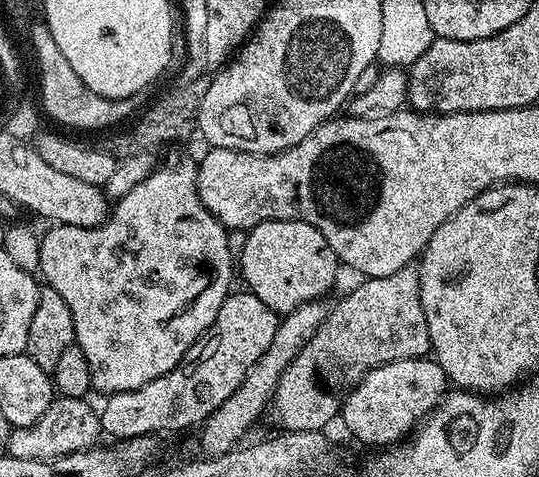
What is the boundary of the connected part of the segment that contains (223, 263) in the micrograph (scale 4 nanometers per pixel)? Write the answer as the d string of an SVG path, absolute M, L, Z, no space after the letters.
M180 154L170 155L168 162L169 166L161 165L154 169L152 174L146 176L141 183L136 184L126 196L115 199L107 220L102 224L97 226L52 224L47 227L49 230L45 234L43 232L40 238L39 273L44 274L43 281L46 285L54 288L54 292L58 292L58 296L62 296L62 300L66 300L66 305L70 308L70 316L74 320L74 332L76 333L75 345L82 348L82 352L86 356L86 364L90 364L92 390L100 393L100 396L142 388L142 384L150 384L150 380L173 370L182 360L182 356L186 356L188 349L208 331L210 324L214 324L214 316L218 316L218 308L222 308L225 298L230 293L228 285L232 282L232 274L234 278L234 251L227 247L228 231L206 209L198 196L196 191L197 163L183 158Z

